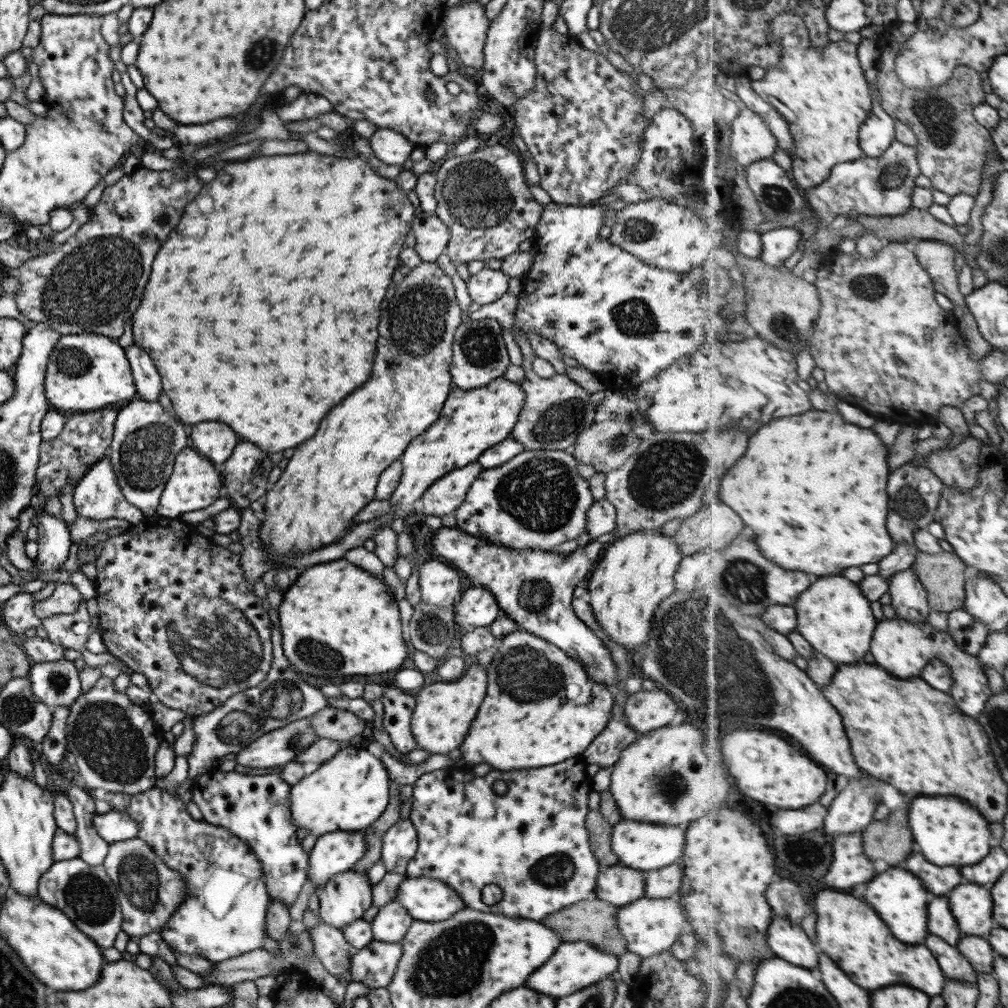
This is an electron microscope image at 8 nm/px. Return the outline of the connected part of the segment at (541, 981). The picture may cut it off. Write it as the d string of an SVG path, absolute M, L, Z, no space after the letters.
M564 942L558 946L558 950L554 952L554 956L538 968L538 972L534 972L526 986L548 994L548 996L566 996L572 992L582 990L584 986L596 984L600 980L606 980L610 974L614 974L618 968L618 958L608 954L608 952L600 952L598 948L592 948L592 944L584 944L584 942Z

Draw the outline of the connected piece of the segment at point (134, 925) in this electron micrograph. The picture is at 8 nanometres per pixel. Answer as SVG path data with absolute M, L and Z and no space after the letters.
M137 836L111 844L103 865L117 890L117 899L123 914L121 930L129 936L141 938L150 933L159 933L188 896L186 878L169 868L152 847L147 845L147 841Z

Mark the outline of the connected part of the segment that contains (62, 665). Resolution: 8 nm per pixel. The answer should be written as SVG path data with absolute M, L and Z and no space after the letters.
M64 658L32 663L27 678L32 692L50 708L69 708L83 693L79 670L72 661Z

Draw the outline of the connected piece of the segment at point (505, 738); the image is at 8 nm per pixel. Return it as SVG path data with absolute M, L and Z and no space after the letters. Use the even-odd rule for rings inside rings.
M522 629L502 638L502 646L493 650L493 659L487 668L488 692L480 706L472 728L462 742L460 760L455 766L490 764L496 770L512 770L526 766L558 764L577 755L583 755L588 744L606 728L612 718L614 689L606 684L592 682L588 671L555 644ZM558 692L564 692L566 700L558 700Z

